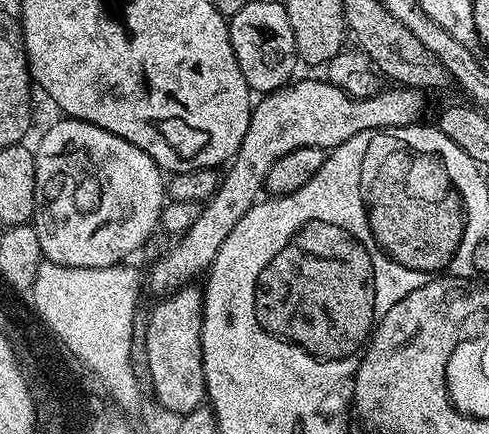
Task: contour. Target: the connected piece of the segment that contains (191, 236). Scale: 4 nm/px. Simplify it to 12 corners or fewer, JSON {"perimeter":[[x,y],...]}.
{"perimeter":[[298,81],[251,108],[196,223],[150,269],[161,299],[205,274],[288,151],[419,124],[421,89],[356,98]]}

